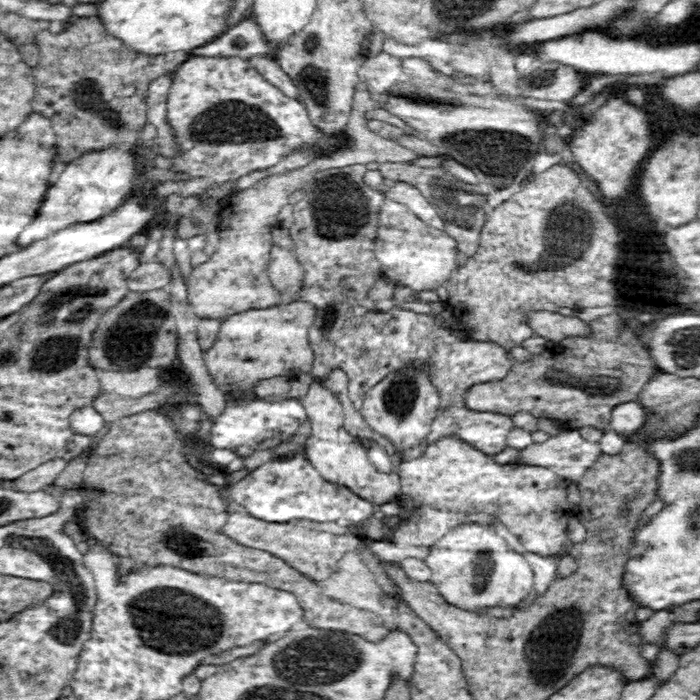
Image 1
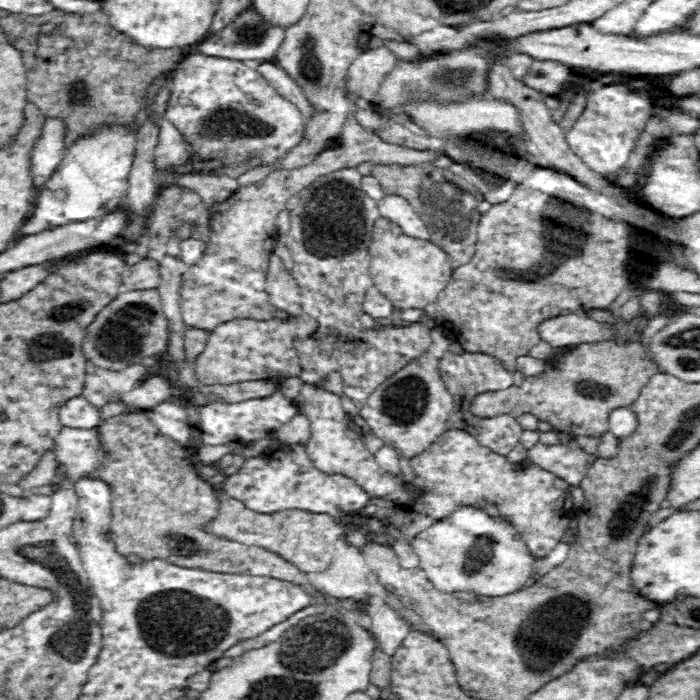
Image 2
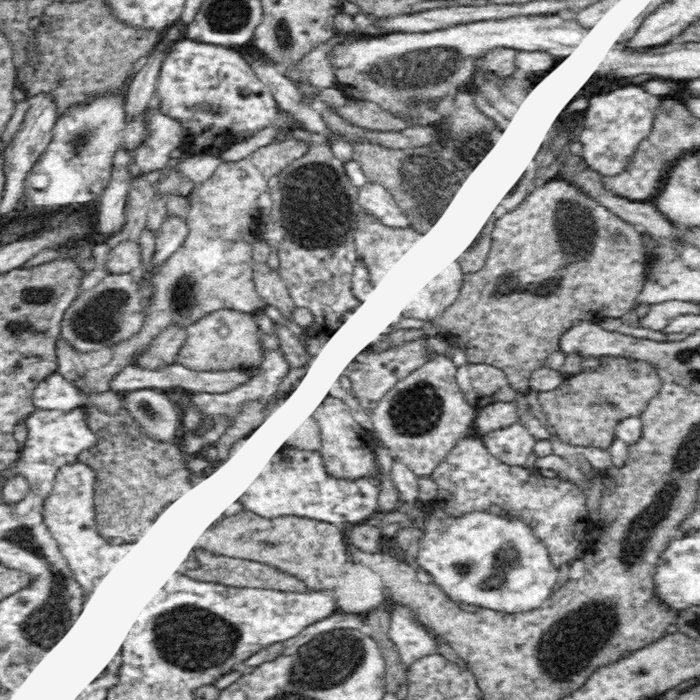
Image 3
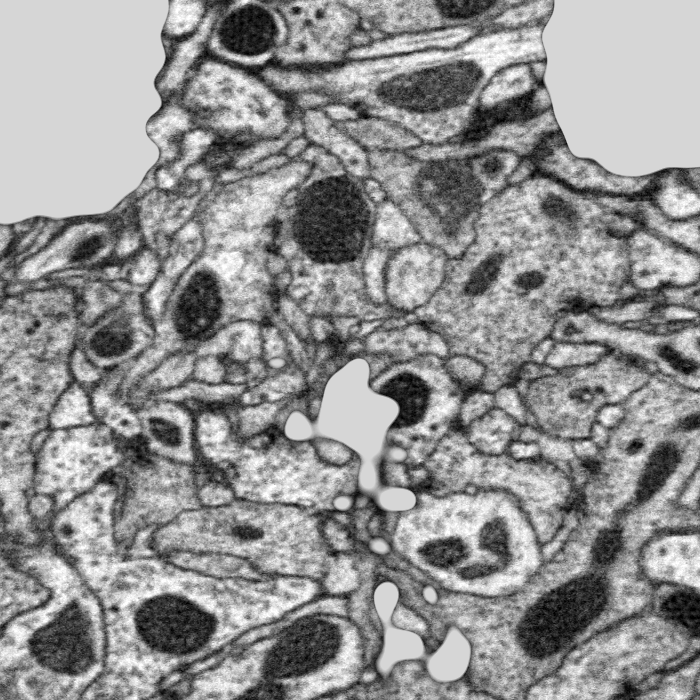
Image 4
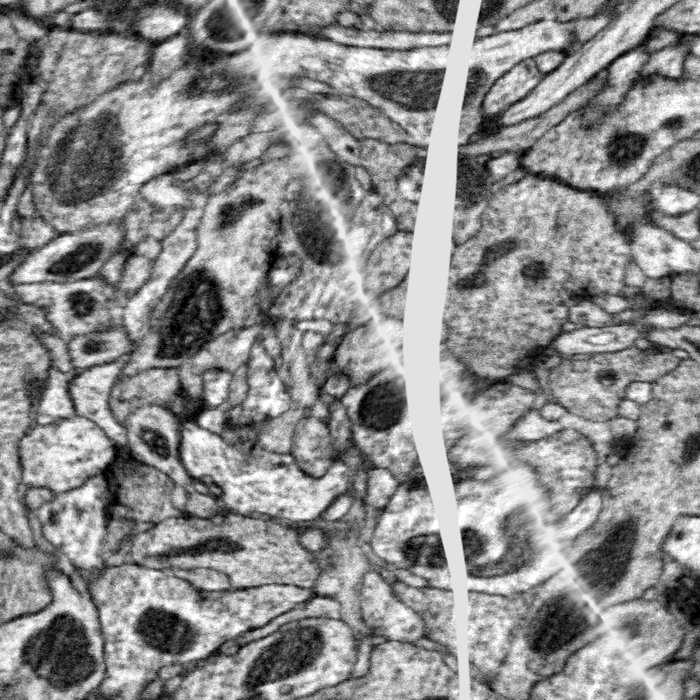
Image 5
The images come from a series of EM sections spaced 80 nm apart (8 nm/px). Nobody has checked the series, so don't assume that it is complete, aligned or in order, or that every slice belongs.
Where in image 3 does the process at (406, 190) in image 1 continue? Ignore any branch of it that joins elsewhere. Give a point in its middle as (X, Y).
(377, 202)

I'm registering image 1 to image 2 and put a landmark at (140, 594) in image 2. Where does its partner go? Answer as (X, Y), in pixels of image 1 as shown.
(132, 589)

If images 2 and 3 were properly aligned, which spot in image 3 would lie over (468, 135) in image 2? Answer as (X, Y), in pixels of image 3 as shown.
(450, 120)

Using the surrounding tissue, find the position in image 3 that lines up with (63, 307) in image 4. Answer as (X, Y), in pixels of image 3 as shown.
(41, 289)

